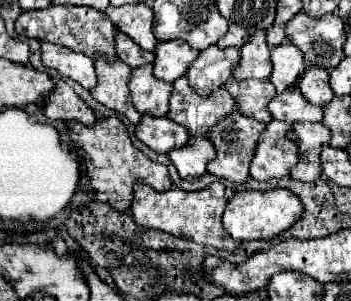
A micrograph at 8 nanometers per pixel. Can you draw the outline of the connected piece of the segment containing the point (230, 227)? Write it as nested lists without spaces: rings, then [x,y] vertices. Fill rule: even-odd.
[[[286,188],[276,190],[240,190],[228,198],[226,210],[222,214],[224,230],[234,240],[256,240],[256,238],[272,238],[286,232],[302,214],[302,204],[296,194]]]

